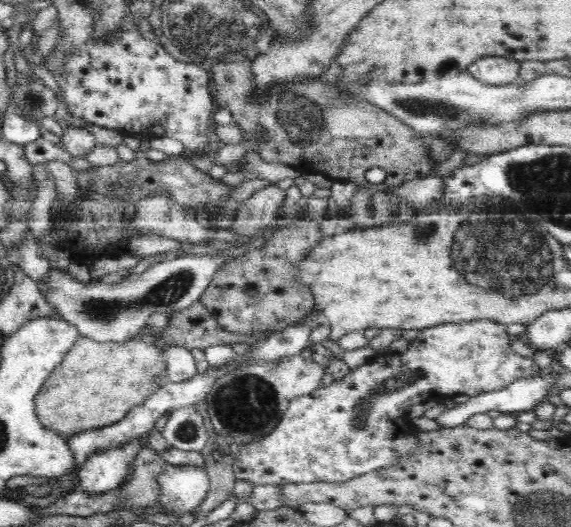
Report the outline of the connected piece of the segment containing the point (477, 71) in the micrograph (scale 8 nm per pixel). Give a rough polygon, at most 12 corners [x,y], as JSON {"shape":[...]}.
{"shape":[[484,56],[467,71],[482,83],[520,80],[520,63]]}

